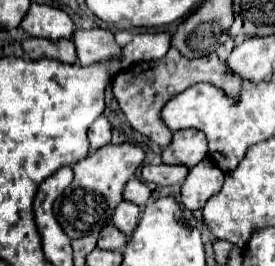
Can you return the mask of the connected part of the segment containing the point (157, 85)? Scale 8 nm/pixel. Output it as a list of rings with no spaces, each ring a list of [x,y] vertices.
[[[170,47],[170,51],[156,61],[146,61],[146,63],[136,63],[124,71],[120,71],[114,79],[112,79],[112,93],[120,103],[120,109],[124,111],[128,123],[142,135],[146,135],[150,141],[154,141],[160,147],[170,145],[172,141],[172,131],[160,121],[160,109],[166,105],[166,101],[170,101],[176,93],[182,93],[184,89],[196,85],[196,83],[210,83],[216,85],[220,89],[224,89],[224,93],[228,97],[238,97],[240,95],[240,85],[242,81],[236,75],[230,75],[226,71],[224,61],[218,59],[216,53],[208,55],[208,57],[200,57],[196,61],[192,59],[184,59],[180,53],[176,53],[176,49]]]

